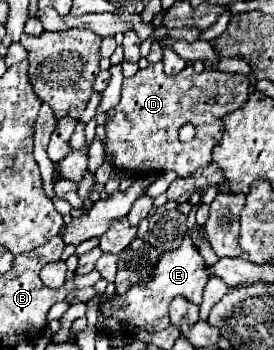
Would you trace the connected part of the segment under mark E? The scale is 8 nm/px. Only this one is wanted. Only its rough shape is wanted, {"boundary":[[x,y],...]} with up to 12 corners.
{"boundary":[[191,232],[147,284],[99,308],[103,334],[163,330],[169,302],[201,304],[205,260]]}

